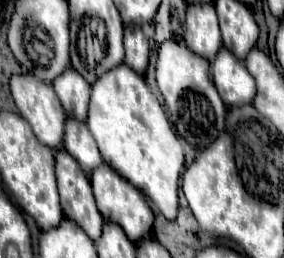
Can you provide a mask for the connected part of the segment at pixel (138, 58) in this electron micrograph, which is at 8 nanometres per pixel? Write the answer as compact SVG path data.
M128 24L124 28L124 48L126 48L124 62L132 66L132 70L136 70L138 74L144 74L150 56L150 42L138 24Z

